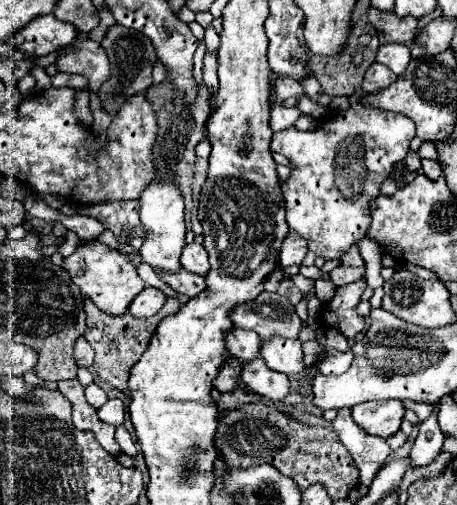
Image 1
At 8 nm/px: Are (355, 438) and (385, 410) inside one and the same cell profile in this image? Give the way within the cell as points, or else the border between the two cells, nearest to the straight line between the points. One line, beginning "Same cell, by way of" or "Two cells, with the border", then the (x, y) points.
Two cells, with the border (351, 410), (352, 419), (356, 422), (356, 425), (359, 425), (359, 428), (364, 429), (369, 436), (381, 437), (386, 440)

